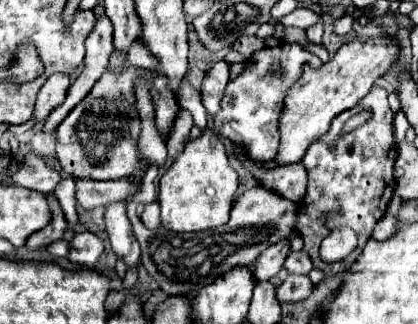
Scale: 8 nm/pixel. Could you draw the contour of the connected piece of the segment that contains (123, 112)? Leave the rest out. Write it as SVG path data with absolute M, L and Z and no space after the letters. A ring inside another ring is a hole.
M113 50L109 56L109 66L105 74L97 80L93 90L71 110L71 114L57 128L57 158L61 168L71 178L93 178L93 180L119 180L125 176L141 174L147 170L141 154L137 150L137 138L141 136L141 118L137 118L137 100L135 100L135 82L147 80L151 82L153 106L155 106L155 126L157 132L167 140L181 110L175 94L169 90L163 74L155 74L153 70L143 70L127 64L125 50ZM125 66L121 72L113 68Z

